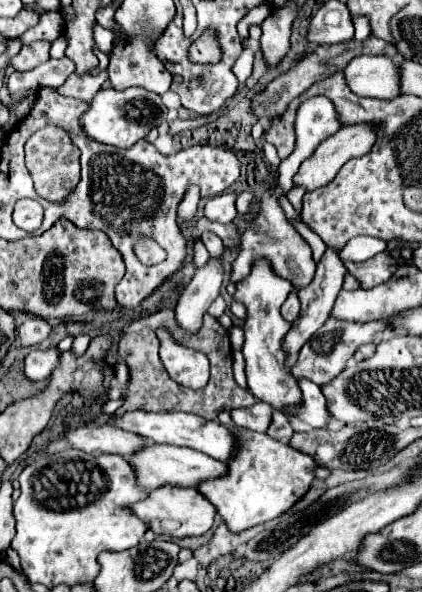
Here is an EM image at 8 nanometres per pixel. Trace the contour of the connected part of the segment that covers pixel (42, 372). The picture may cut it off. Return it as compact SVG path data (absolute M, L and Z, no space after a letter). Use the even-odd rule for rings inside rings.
M35 348L25 358L25 374L29 380L47 380L59 364L59 348Z

